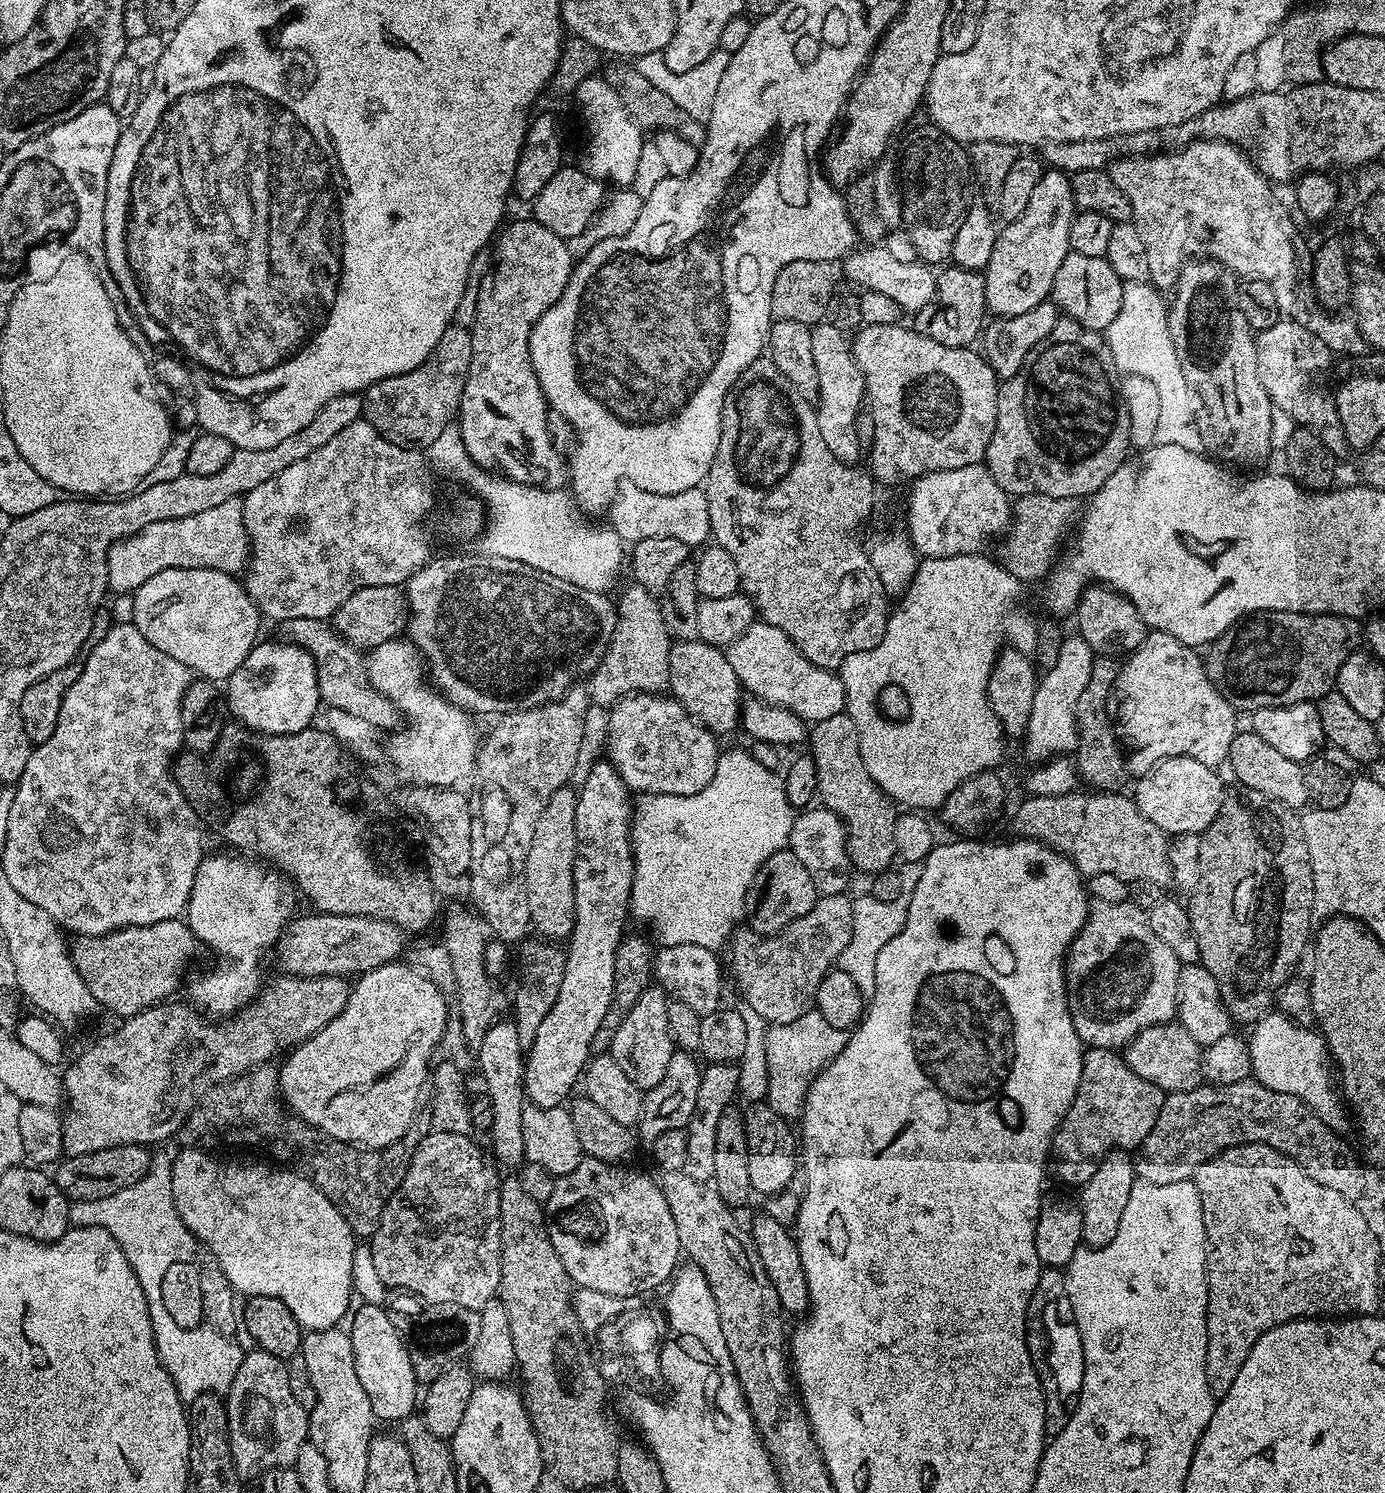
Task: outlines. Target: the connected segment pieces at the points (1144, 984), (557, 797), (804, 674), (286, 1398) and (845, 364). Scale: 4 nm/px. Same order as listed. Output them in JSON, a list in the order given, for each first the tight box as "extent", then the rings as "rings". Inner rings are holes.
[{"extent":[1064,900,1181,1050],"rings":[[[1100,900],[1091,905],[1088,910],[1088,917],[1084,920],[1084,925],[1080,928],[1078,935],[1072,937],[1072,942],[1068,946],[1068,951],[1064,958],[1064,989],[1068,992],[1068,1009],[1074,1022],[1074,1030],[1078,1034],[1081,1044],[1088,1048],[1110,1048],[1113,1050],[1123,1049],[1132,1041],[1132,1037],[1150,1024],[1162,1024],[1171,1021],[1176,1014],[1176,990],[1178,988],[1178,974],[1181,970],[1181,963],[1176,955],[1154,934],[1154,930],[1148,921],[1148,913],[1139,905],[1124,900]]]},{"extent":[524,786,577,942],"rings":[[[565,786],[550,794],[546,810],[538,820],[534,842],[526,858],[524,881],[528,891],[531,927],[537,928],[541,937],[552,942],[564,942],[569,939],[576,921],[576,887],[574,870],[576,866],[576,797],[577,789]]]},{"extent":[726,618,846,721],"rings":[[[768,618],[753,619],[727,645],[726,655],[730,666],[734,666],[734,674],[745,689],[750,688],[763,701],[773,705],[783,705],[792,709],[805,721],[827,721],[837,715],[836,711],[846,704],[844,682],[839,675],[827,672],[820,664],[815,664],[804,653],[801,645],[792,641],[785,628]]]},{"extent":[226,1347,310,1477],"rings":[[[257,1347],[255,1351],[257,1357],[251,1350],[245,1351],[244,1359],[238,1366],[238,1374],[234,1374],[234,1382],[226,1393],[232,1463],[236,1465],[237,1472],[245,1477],[259,1477],[269,1468],[291,1465],[296,1459],[301,1442],[309,1439],[308,1424],[310,1428],[309,1409],[306,1404],[304,1408],[303,1402],[292,1389],[292,1376],[288,1373],[289,1361],[261,1347]],[[272,1436],[292,1441],[280,1448],[279,1442],[272,1440]]]},{"extent":[810,322,866,462],"rings":[[[817,322],[811,325],[812,337],[810,338],[814,349],[814,366],[818,369],[818,390],[820,391],[818,407],[816,408],[818,426],[822,430],[822,438],[831,455],[845,462],[856,462],[860,456],[860,440],[856,437],[856,415],[860,412],[860,403],[863,405],[866,400],[864,373],[856,364],[849,337],[844,337],[844,332],[838,325],[824,323]]]}]

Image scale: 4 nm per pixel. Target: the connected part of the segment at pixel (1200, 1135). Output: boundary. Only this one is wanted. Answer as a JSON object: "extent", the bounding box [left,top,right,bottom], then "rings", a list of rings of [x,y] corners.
{"extent":[1135,1078,1364,1198],"rings":[[[1254,1078],[1233,1084],[1204,1082],[1191,1088],[1189,1092],[1169,1092],[1165,1095],[1158,1122],[1154,1122],[1154,1130],[1150,1130],[1150,1134],[1140,1145],[1140,1160],[1138,1156],[1135,1165],[1140,1180],[1149,1180],[1152,1184],[1165,1184],[1189,1179],[1190,1173],[1199,1164],[1205,1164],[1207,1160],[1213,1160],[1224,1152],[1232,1151],[1234,1146],[1265,1144],[1293,1160],[1310,1179],[1318,1182],[1318,1186],[1326,1186],[1326,1190],[1356,1198],[1364,1188],[1364,1176],[1360,1173],[1355,1154],[1348,1152],[1347,1146],[1340,1140],[1343,1139],[1327,1128],[1298,1098],[1290,1094],[1278,1094],[1262,1086]]]}

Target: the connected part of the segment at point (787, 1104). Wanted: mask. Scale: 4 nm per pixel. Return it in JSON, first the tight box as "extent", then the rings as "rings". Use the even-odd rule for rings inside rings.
{"extent":[765,1024,849,1117],"rings":[[[779,1024],[767,1029],[765,1042],[766,1062],[768,1063],[768,1093],[766,1104],[777,1117],[801,1115],[804,1096],[808,1093],[808,1085],[812,1077],[840,1052],[840,1048],[848,1040],[849,1033],[843,1028],[808,1028],[808,1040],[812,1044],[804,1044],[804,1028],[800,1028],[800,1040],[792,1040],[796,1032],[792,1032],[789,1024]]]}

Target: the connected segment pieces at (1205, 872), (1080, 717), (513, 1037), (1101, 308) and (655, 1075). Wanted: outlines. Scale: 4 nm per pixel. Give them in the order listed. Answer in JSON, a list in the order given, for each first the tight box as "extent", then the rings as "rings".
[{"extent":[1186,787,1316,1026],"rings":[[[1237,787],[1237,792],[1229,791],[1224,797],[1222,806],[1218,810],[1218,818],[1210,822],[1208,829],[1200,836],[1200,861],[1202,870],[1198,874],[1198,886],[1190,893],[1186,900],[1190,926],[1196,935],[1198,950],[1200,951],[1199,963],[1203,964],[1210,974],[1214,974],[1214,982],[1218,982],[1220,991],[1220,1002],[1233,1021],[1236,1020],[1245,1026],[1251,1026],[1269,1011],[1274,997],[1288,983],[1293,975],[1292,967],[1296,964],[1296,959],[1304,952],[1304,943],[1308,940],[1308,927],[1312,924],[1312,904],[1316,900],[1316,887],[1314,886],[1314,874],[1312,873],[1312,863],[1310,862],[1310,850],[1306,846],[1304,837],[1304,825],[1301,817],[1293,809],[1288,808],[1282,802],[1262,794],[1262,790],[1253,788]]]},{"extent":[1074,659,1126,790],"rings":[[[1093,659],[1090,672],[1090,682],[1086,682],[1086,690],[1076,703],[1076,725],[1078,735],[1074,749],[1074,763],[1081,781],[1084,780],[1089,789],[1112,790],[1126,777],[1126,756],[1122,751],[1121,741],[1118,739],[1114,727],[1113,717],[1110,715],[1110,697],[1114,692],[1117,661]]]},{"extent":[478,1018,526,1164],"rings":[[[501,1018],[486,1030],[482,1042],[478,1046],[480,1052],[480,1072],[484,1075],[484,1088],[488,1091],[488,1100],[492,1103],[492,1144],[496,1147],[496,1156],[504,1164],[525,1163],[524,1154],[524,1110],[526,1097],[524,1095],[524,1062],[526,1048],[516,1029],[515,1019]]]},{"extent":[1052,250,1125,330],"rings":[[[1069,250],[1066,258],[1062,258],[1062,266],[1058,266],[1052,296],[1063,311],[1064,308],[1068,311],[1065,313],[1071,319],[1079,320],[1081,324],[1093,330],[1106,330],[1110,322],[1114,322],[1114,314],[1118,314],[1124,285],[1125,281],[1115,272],[1106,255],[1093,254],[1091,251]]]},{"extent":[615,986,674,1090],"rings":[[[659,986],[645,988],[638,998],[638,1002],[634,1002],[634,1006],[630,1006],[626,1018],[616,1031],[615,1055],[626,1061],[627,1067],[634,1073],[635,1079],[644,1090],[656,1086],[662,1078],[662,1074],[666,1074],[666,1066],[670,1066],[674,1041],[670,1034],[669,1003],[669,997],[663,988]]]}]

